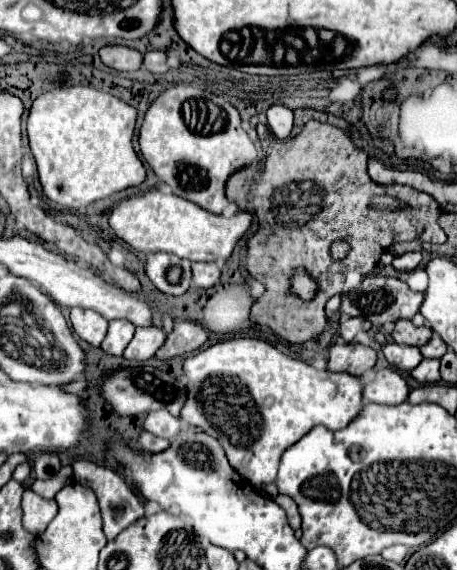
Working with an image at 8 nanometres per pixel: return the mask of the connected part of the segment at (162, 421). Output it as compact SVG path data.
M157 410L157 412L151 412L145 422L143 422L143 428L155 436L161 436L161 438L167 438L167 440L173 440L179 432L179 418L173 418L173 414L169 414L167 410Z

